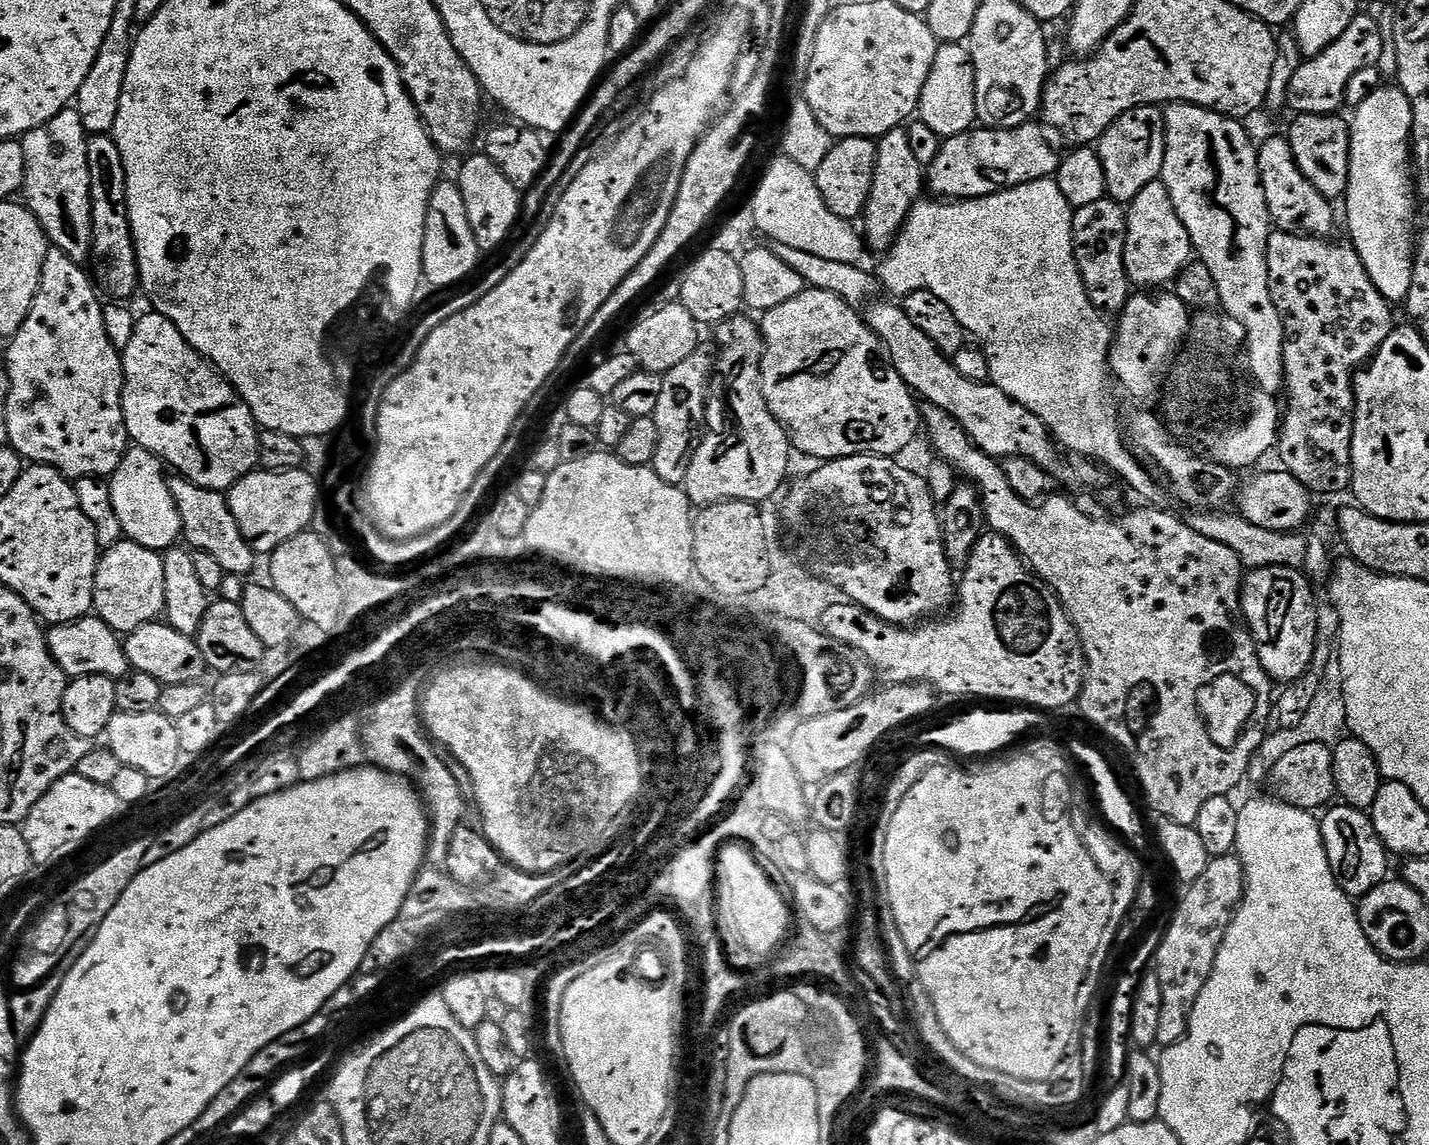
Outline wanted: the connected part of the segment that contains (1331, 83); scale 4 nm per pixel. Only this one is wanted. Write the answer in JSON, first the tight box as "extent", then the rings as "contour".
{"extent":[1288,14,1386,116],"contour":[[[1357,14],[1354,22],[1346,26],[1346,34],[1338,38],[1322,54],[1305,59],[1300,69],[1294,74],[1288,91],[1288,108],[1301,116],[1330,116],[1339,113],[1345,107],[1344,95],[1348,83],[1360,70],[1374,67],[1381,63],[1386,48],[1386,36],[1379,26],[1375,15]]]}

